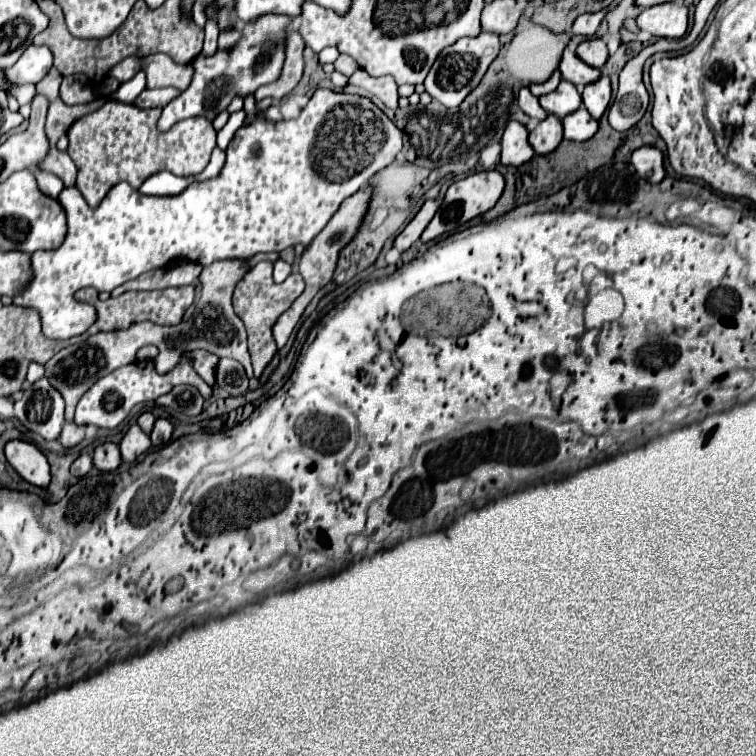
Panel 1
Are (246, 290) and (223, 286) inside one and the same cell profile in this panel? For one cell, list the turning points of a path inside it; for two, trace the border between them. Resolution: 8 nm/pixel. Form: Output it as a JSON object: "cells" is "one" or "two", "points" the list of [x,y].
{"cells":"two","points":[[253,370],[250,352],[248,351],[248,334],[241,318],[234,312],[232,296],[243,276],[259,262],[262,262]]}

